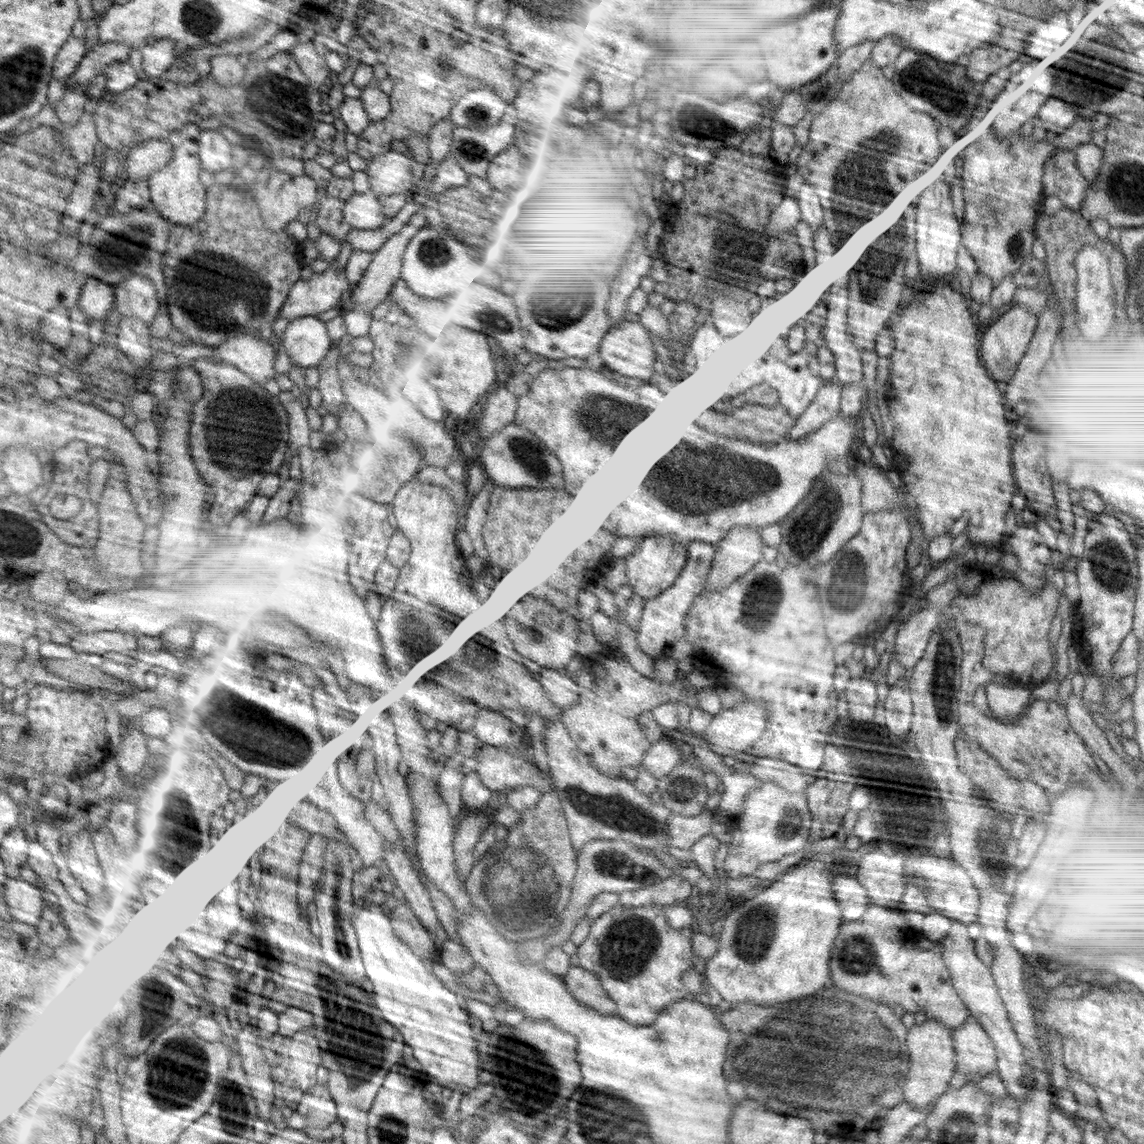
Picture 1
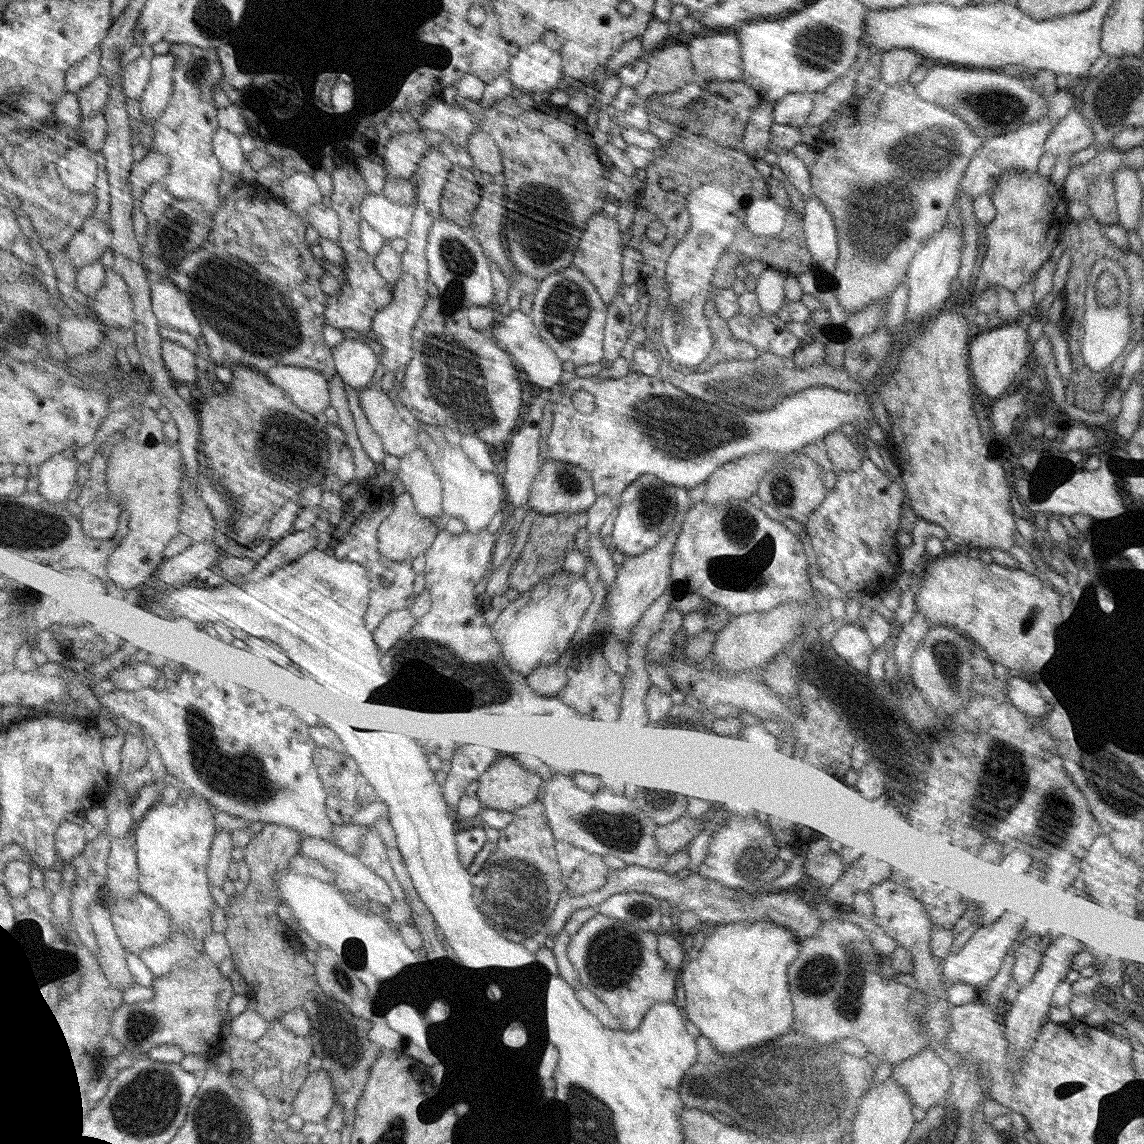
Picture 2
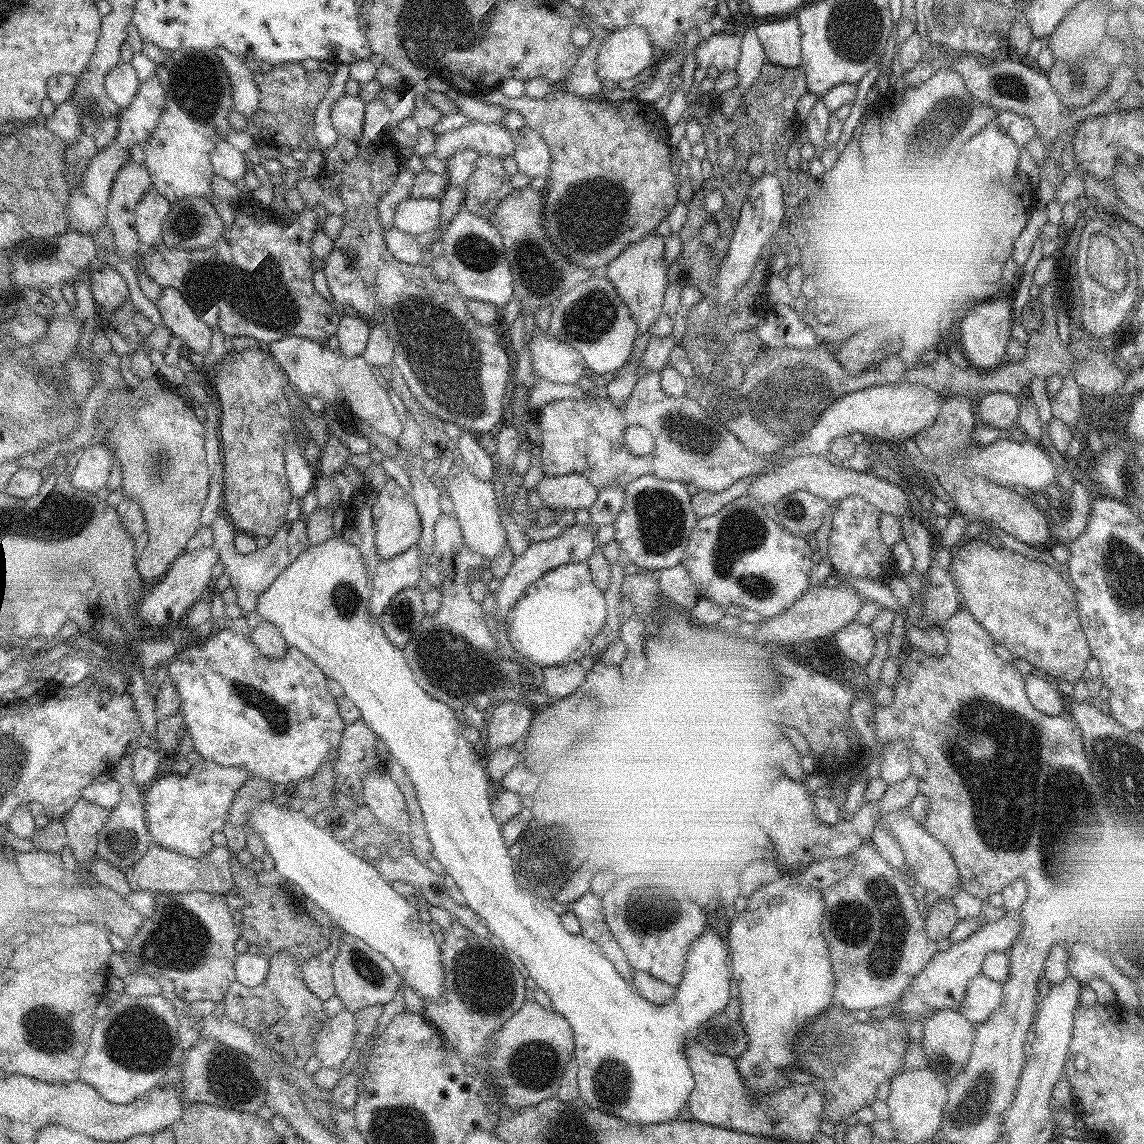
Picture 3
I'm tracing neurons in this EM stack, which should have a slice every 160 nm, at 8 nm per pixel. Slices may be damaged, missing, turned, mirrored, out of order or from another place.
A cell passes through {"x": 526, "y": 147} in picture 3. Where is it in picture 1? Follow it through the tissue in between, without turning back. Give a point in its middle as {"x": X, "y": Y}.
{"x": 505, "y": 176}

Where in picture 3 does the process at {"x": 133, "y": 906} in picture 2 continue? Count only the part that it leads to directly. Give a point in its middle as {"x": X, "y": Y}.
{"x": 162, "y": 871}

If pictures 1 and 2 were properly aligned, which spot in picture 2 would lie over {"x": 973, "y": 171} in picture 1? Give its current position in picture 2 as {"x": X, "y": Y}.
{"x": 996, "y": 184}

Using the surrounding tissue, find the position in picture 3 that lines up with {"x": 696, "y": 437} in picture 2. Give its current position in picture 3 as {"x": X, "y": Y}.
{"x": 716, "y": 454}

